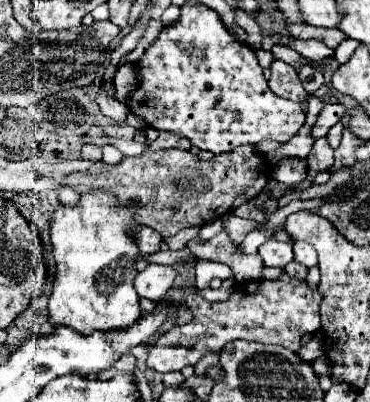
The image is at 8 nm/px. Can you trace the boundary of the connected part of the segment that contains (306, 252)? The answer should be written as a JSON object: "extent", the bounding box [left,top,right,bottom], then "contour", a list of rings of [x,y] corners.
{"extent":[294,241,318,267],"contour":[[[296,241],[294,243],[294,259],[306,267],[314,267],[318,263],[318,255],[316,249],[310,243],[304,241]]]}

